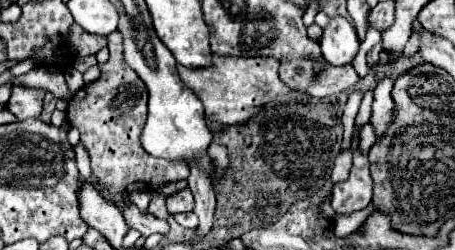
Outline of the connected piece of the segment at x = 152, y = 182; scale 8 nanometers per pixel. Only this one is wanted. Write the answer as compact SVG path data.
M113 32L107 40L111 56L105 64L99 64L101 78L83 86L67 108L69 124L81 132L81 144L89 150L93 174L113 194L157 190L167 182L185 180L189 176L187 164L153 158L143 152L139 136L147 120L147 88L139 74L123 60L123 36Z

